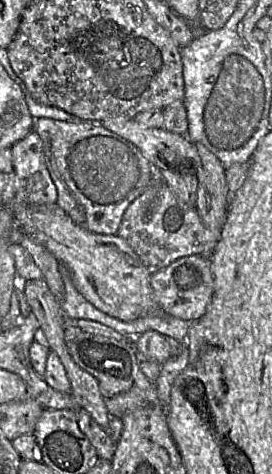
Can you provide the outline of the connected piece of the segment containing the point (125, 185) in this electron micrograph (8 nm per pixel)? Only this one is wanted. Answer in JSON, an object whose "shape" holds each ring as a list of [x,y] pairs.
{"shape":[[[50,118],[35,120],[50,176],[57,188],[57,204],[77,225],[97,234],[116,235],[128,206],[150,184],[156,171],[141,150],[129,140],[91,122],[70,123]]]}

